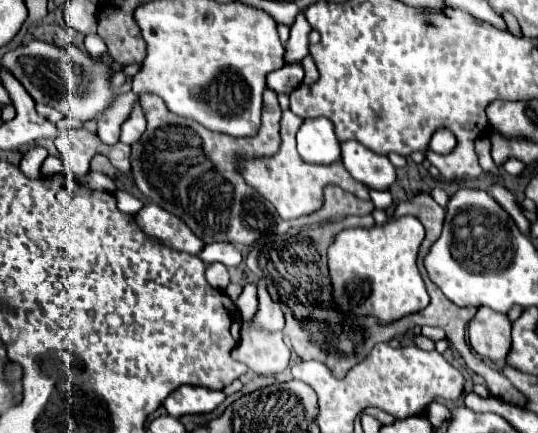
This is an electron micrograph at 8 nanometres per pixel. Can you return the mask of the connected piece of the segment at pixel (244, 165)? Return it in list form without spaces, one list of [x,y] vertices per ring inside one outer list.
[[[284,111],[282,113],[282,121],[280,121],[280,149],[276,155],[272,157],[258,157],[258,159],[244,159],[240,161],[240,175],[244,177],[244,181],[256,189],[264,199],[268,199],[278,215],[282,219],[296,219],[302,215],[308,215],[316,209],[320,209],[322,205],[322,191],[326,185],[340,185],[344,191],[356,195],[358,199],[368,199],[368,191],[370,187],[352,179],[350,173],[344,169],[342,161],[334,161],[330,165],[312,165],[300,159],[298,151],[296,151],[296,131],[300,127],[302,119],[296,117],[292,111]]]

